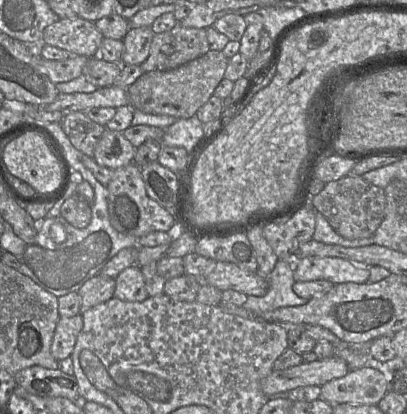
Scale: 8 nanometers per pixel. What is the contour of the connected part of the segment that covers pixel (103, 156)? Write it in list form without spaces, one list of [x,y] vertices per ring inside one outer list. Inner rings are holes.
[[[105,129],[95,146],[93,159],[115,170],[133,162],[135,149],[122,132]]]

